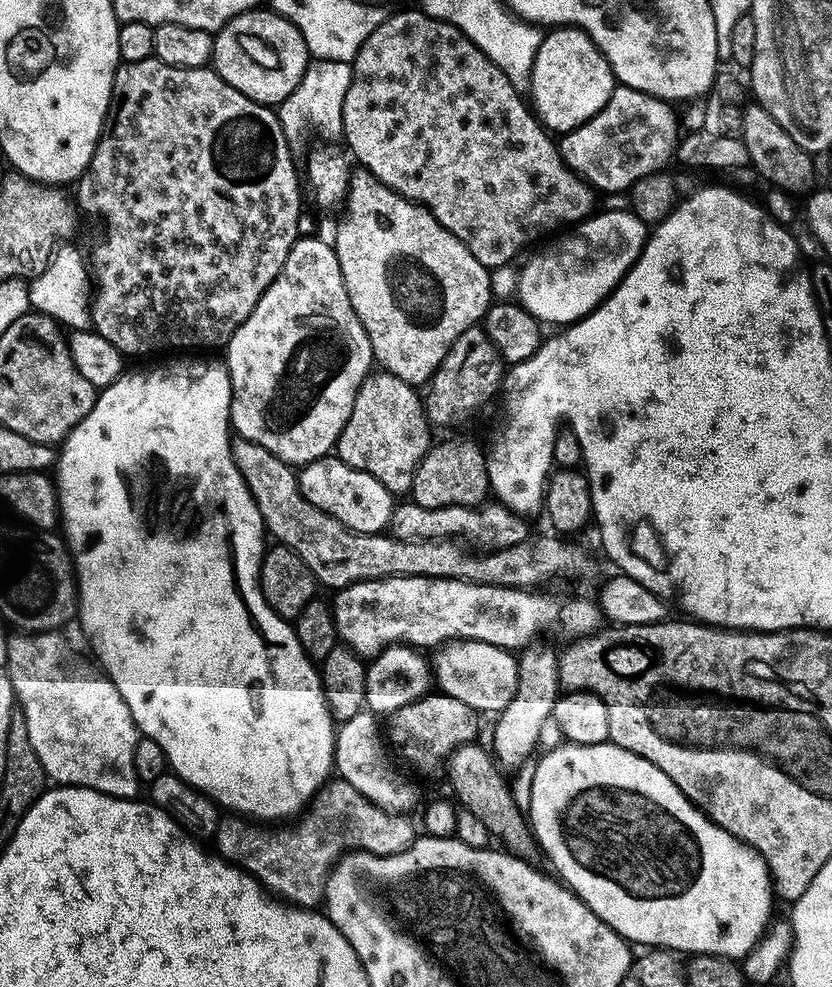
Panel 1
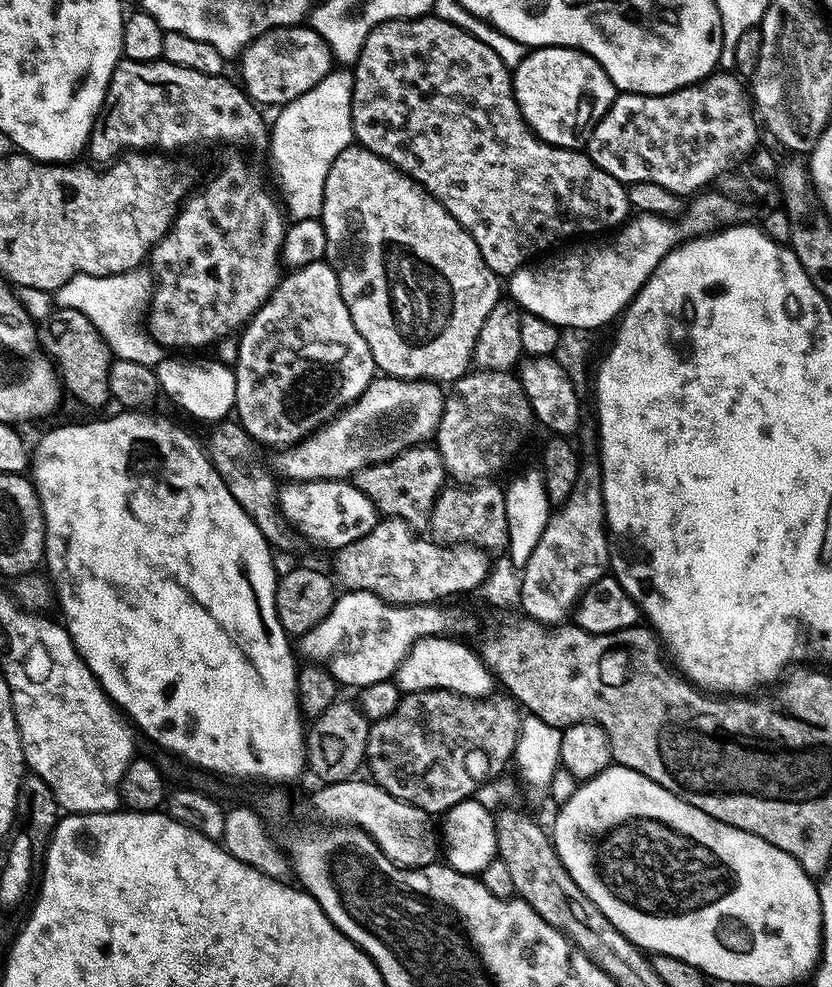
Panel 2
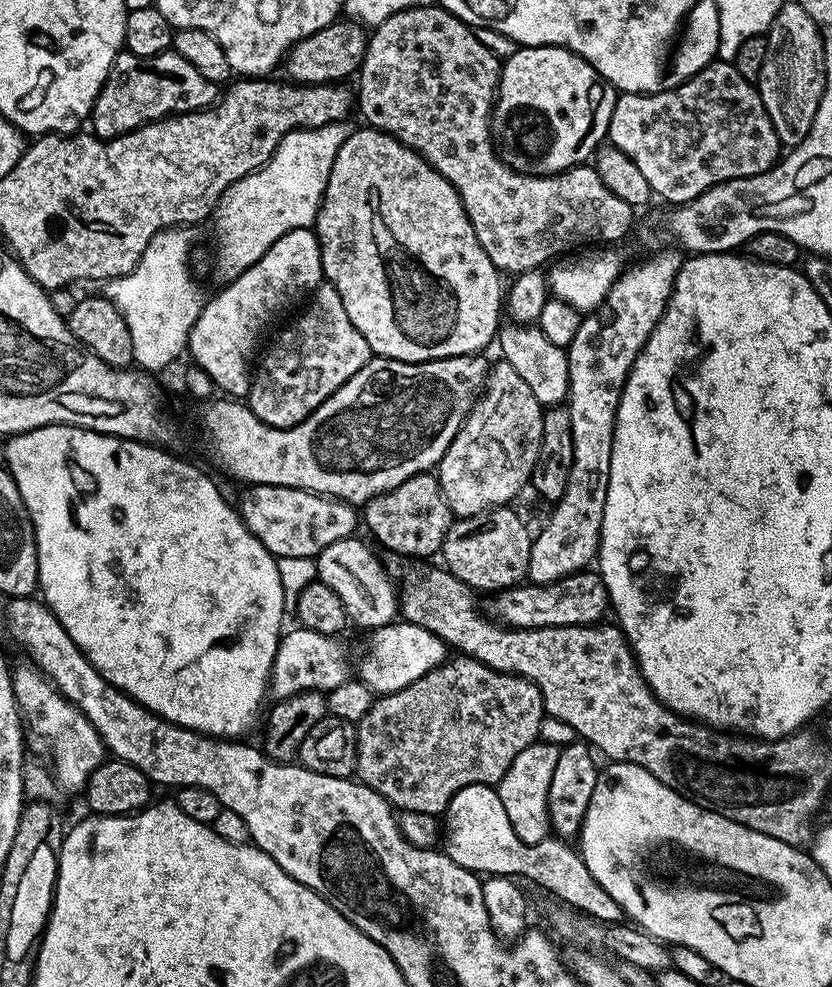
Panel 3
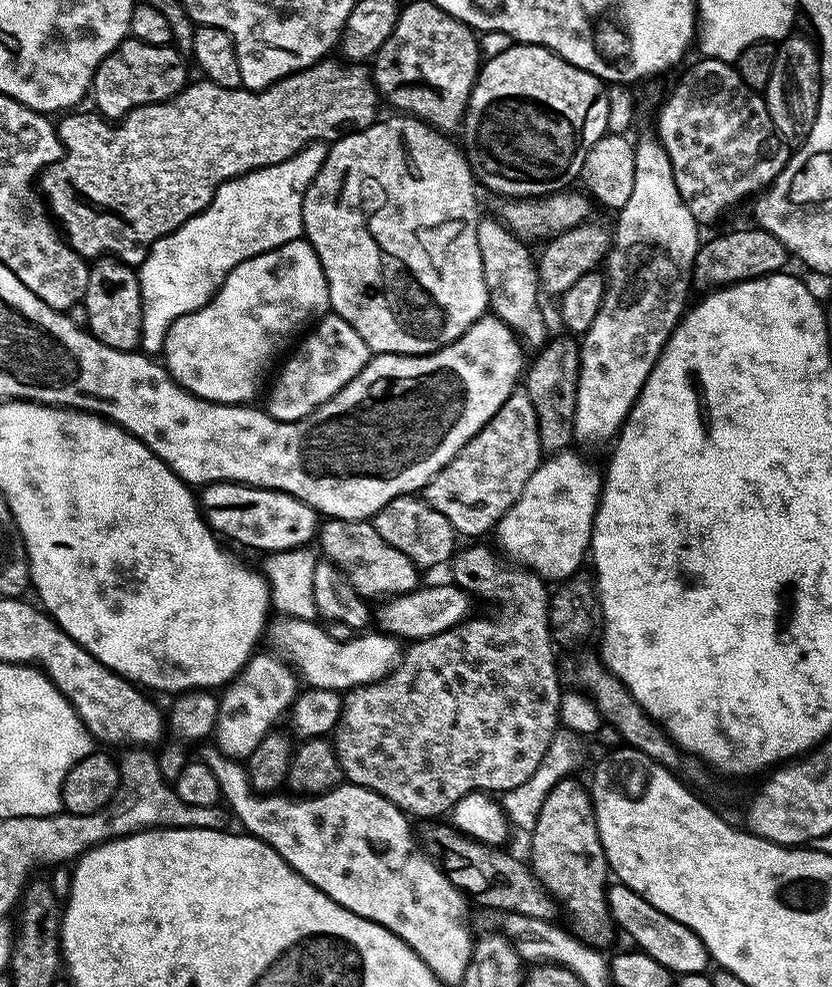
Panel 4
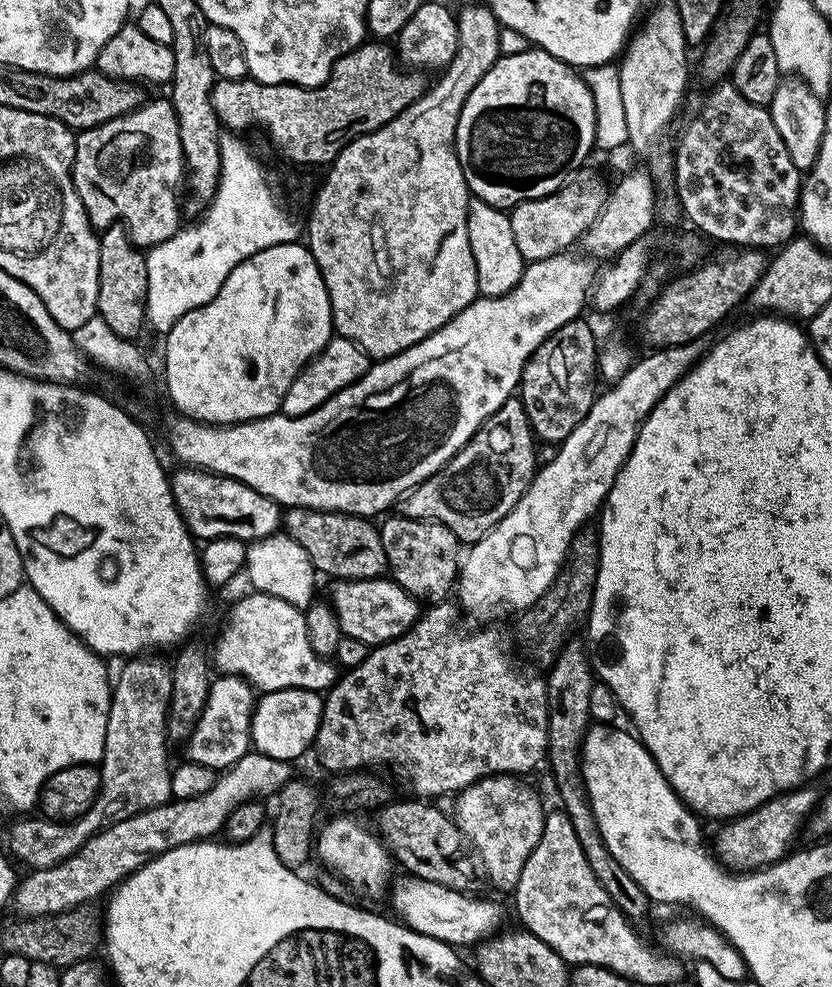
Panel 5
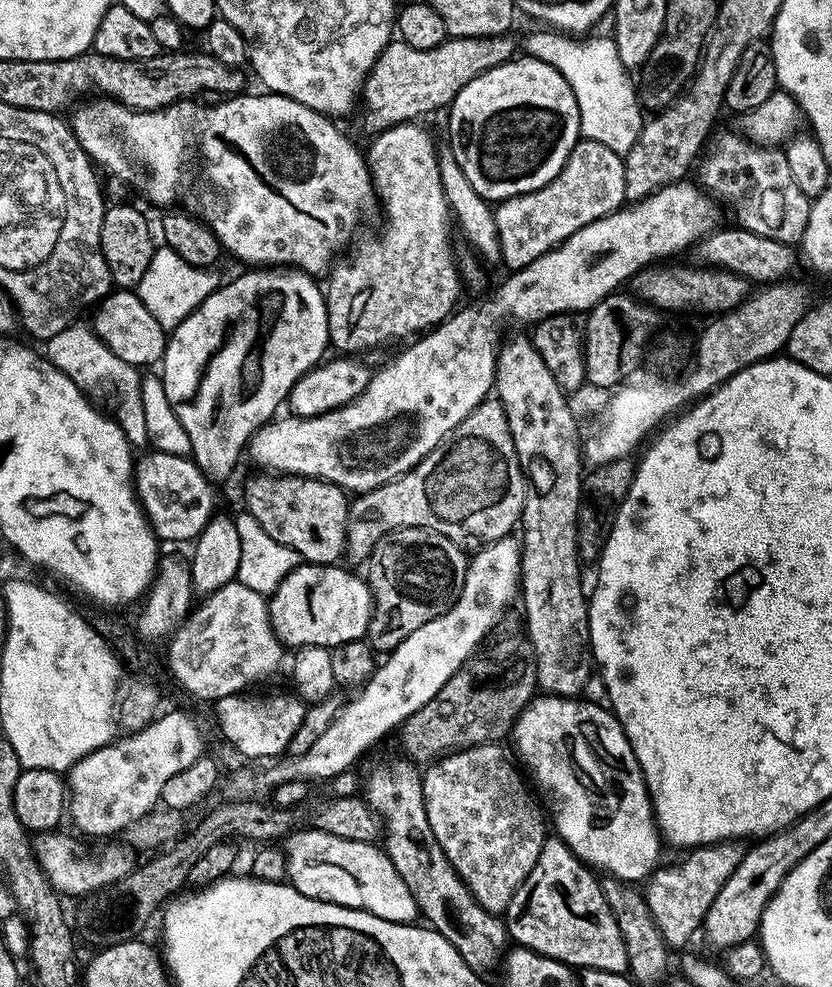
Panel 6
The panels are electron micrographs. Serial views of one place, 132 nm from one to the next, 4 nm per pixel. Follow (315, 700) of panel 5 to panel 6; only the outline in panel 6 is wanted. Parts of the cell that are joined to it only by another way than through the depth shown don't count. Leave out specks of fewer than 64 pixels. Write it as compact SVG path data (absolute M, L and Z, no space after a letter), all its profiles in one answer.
M237 694L215 701L216 724L224 735L223 739L235 746L244 758L248 756L276 758L287 753L290 738L294 738L294 730L302 726L302 718L306 711L305 701L295 694L289 694L289 696L248 695Z

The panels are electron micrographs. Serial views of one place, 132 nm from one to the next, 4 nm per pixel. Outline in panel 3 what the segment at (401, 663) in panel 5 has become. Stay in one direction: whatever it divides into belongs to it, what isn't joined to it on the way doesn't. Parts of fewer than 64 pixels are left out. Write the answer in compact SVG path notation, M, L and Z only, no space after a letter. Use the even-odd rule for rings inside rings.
M505 506L502 508L489 508L487 512L477 516L466 516L457 519L452 528L446 534L442 549L443 563L448 571L452 572L462 582L466 582L474 590L480 588L515 588L527 577L530 558L532 557L533 533L528 533L524 520L515 512L515 507ZM456 654L445 659L440 667L427 672L422 678L418 678L418 682L414 682L410 686L406 686L397 692L383 693L378 699L372 703L370 710L361 718L360 723L356 725L356 770L355 775L361 784L372 788L380 796L383 796L393 809L400 812L421 812L422 814L430 814L439 817L448 811L448 804L452 801L452 795L458 790L462 790L471 784L487 784L496 786L503 778L514 758L521 754L532 743L538 740L540 734L540 724L546 717L544 711L544 699L540 693L540 688L534 682L530 682L521 676L511 676L508 672L499 672L490 666L486 666L482 662L473 660L471 656Z

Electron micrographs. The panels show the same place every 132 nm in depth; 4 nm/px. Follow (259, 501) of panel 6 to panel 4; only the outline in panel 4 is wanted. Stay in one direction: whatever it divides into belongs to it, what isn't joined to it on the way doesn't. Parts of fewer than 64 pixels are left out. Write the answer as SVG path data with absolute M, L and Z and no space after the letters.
M325 519L318 528L319 544L321 548L319 548L319 551L321 553L324 551L328 555L325 556L327 563L335 564L348 577L348 580L354 586L354 590L359 596L365 598L373 598L372 596L384 596L380 598L401 596L407 592L414 591L421 583L421 569L417 568L416 563L410 558L406 558L406 554L402 554L402 550L390 546L390 542L386 542L386 538L382 538L382 534L378 534L375 523L363 520Z

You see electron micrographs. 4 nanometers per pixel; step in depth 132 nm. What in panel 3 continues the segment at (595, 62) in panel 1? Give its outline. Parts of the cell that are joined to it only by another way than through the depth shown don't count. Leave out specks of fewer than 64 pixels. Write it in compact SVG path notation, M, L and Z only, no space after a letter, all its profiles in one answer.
M517 47L516 53L503 61L500 87L490 117L490 127L500 159L523 176L553 176L591 161L596 149L605 143L617 95L617 89L603 80L594 66L590 66L590 62L569 48Z

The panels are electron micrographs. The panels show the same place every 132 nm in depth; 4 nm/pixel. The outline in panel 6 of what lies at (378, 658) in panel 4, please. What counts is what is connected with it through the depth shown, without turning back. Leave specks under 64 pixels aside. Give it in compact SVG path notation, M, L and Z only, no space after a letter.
M239 582L205 595L172 633L166 647L173 678L190 695L209 702L243 693L247 684L266 679L285 652L268 617L268 600Z

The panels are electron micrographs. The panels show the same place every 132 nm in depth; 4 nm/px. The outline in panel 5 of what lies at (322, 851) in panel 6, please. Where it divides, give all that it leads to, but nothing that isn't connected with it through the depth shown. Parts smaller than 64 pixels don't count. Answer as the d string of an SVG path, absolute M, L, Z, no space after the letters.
M411 874L403 878L405 880L400 880L397 884L395 881L391 885L392 908L407 927L421 932L423 936L443 940L444 943L453 946L475 946L481 940L487 940L501 931L500 908L494 901L479 900L478 897L472 896L476 894L455 892L454 889L442 886L438 882L426 882Z

